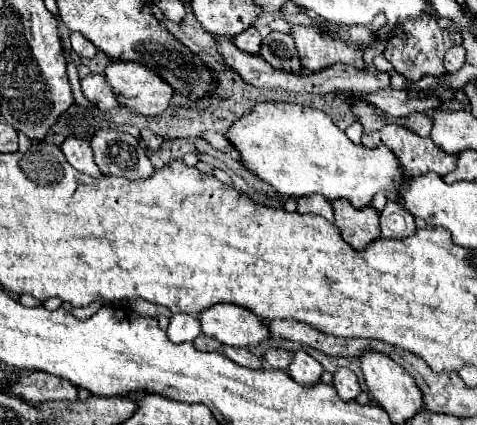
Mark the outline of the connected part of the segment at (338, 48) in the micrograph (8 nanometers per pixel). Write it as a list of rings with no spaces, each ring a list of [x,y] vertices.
[[[292,25],[292,37],[296,41],[296,49],[300,55],[302,69],[314,73],[336,63],[356,65],[362,59],[362,51],[354,45],[348,45],[340,39],[332,39],[330,35],[322,35],[314,27],[298,27]]]

